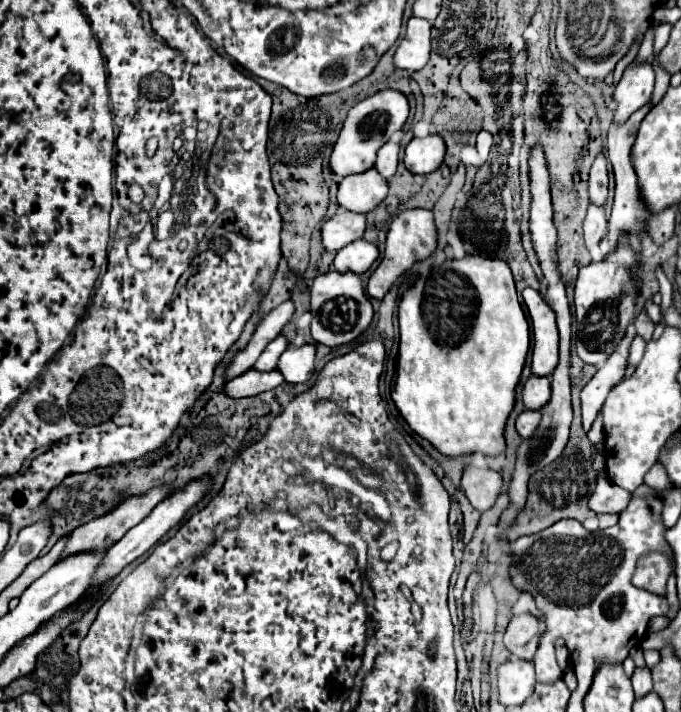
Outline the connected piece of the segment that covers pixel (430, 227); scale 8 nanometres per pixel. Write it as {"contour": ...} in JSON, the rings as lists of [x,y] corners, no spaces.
{"contour":[[[414,208],[414,210],[404,210],[400,212],[386,234],[386,252],[384,258],[380,260],[380,264],[376,266],[376,270],[370,274],[368,280],[368,294],[372,298],[382,300],[384,294],[390,290],[390,286],[394,284],[394,280],[408,270],[414,262],[428,258],[432,252],[436,250],[436,226],[434,226],[434,218],[430,210],[422,210],[422,208]]]}

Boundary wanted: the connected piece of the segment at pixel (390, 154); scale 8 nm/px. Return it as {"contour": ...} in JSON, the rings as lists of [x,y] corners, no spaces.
{"contour":[[[388,142],[378,150],[374,168],[378,170],[378,174],[382,174],[384,180],[390,180],[396,174],[396,166],[398,166],[398,144]]]}

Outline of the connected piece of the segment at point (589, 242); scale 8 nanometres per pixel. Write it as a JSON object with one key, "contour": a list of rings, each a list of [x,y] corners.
{"contour":[[[590,204],[588,216],[584,220],[584,240],[586,240],[586,246],[592,248],[592,246],[600,244],[600,240],[604,236],[606,236],[606,214],[604,214],[604,208]]]}

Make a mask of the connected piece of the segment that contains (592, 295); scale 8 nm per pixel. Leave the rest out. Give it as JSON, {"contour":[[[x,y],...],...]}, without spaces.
{"contour":[[[624,238],[624,244],[614,252],[610,254],[606,260],[598,262],[598,264],[588,264],[580,270],[578,274],[578,280],[576,280],[576,296],[574,296],[574,304],[576,304],[576,320],[578,320],[578,340],[576,340],[576,352],[578,356],[582,358],[582,362],[586,364],[592,364],[596,368],[604,366],[606,358],[614,352],[614,348],[618,346],[618,342],[624,338],[626,334],[626,326],[632,322],[634,318],[634,304],[636,304],[636,296],[638,296],[638,290],[636,290],[636,282],[630,274],[630,264],[634,262],[636,254],[630,250],[630,246],[626,244],[626,238]]]}

